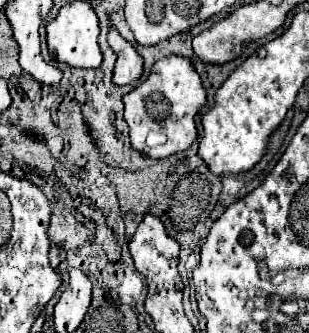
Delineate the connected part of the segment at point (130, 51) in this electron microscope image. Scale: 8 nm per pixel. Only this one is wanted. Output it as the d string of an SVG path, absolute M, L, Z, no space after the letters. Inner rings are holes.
M115 27L109 31L109 45L117 53L113 83L127 85L131 81L137 81L143 73L143 57L139 57L137 49L127 39L123 39Z

